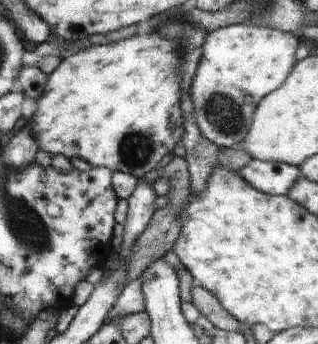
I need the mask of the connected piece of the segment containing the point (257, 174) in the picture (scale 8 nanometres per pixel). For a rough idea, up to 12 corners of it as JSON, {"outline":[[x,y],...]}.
{"outline":[[252,158],[239,172],[253,187],[287,196],[301,172]]}

